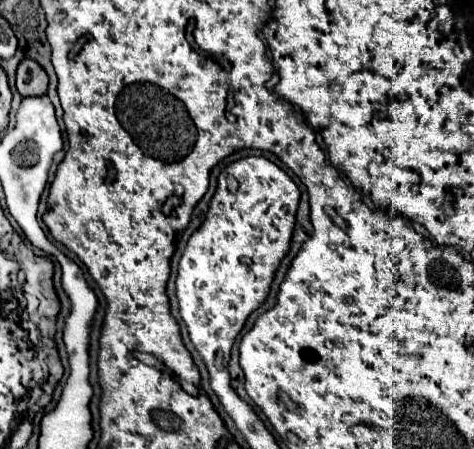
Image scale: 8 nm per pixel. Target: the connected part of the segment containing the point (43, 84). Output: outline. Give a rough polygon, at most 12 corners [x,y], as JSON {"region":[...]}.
{"region":[[31,58],[17,68],[17,90],[43,96],[49,78]]}

